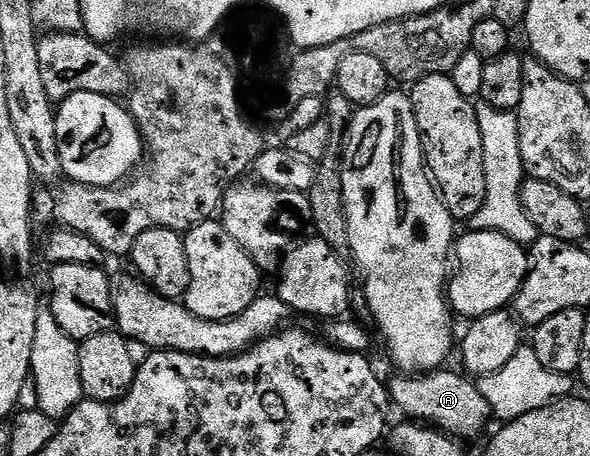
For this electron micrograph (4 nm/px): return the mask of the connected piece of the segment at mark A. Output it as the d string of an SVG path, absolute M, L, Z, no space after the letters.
M439 368L426 372L398 372L394 379L389 379L391 403L407 419L419 424L429 424L441 428L459 439L478 438L492 422L490 400L486 397L481 385L465 373Z

